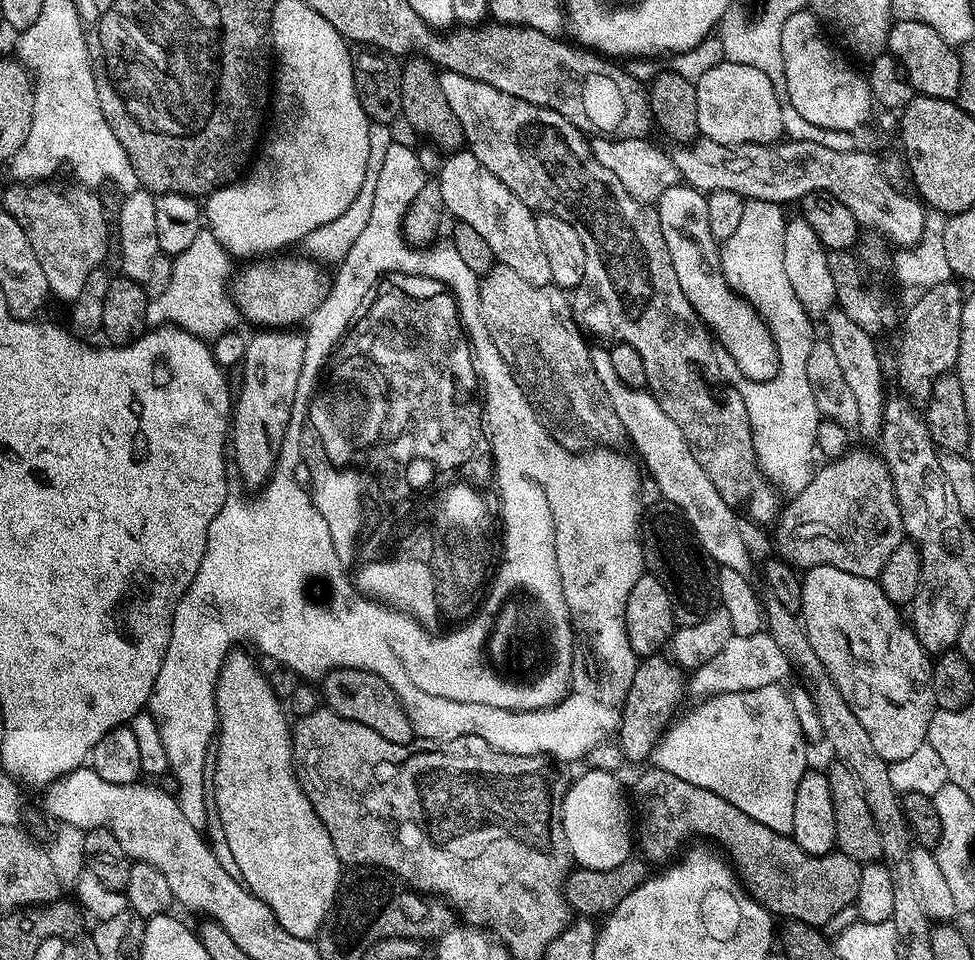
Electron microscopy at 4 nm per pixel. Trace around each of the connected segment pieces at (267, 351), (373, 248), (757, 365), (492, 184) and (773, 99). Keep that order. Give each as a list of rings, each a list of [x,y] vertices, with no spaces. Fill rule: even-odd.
[[[294,330],[257,331],[260,333],[244,348],[244,385],[235,393],[232,405],[230,452],[234,457],[234,467],[240,472],[240,479],[248,486],[253,486],[252,484],[262,486],[271,476],[272,469],[276,466],[280,443],[286,438],[286,428],[290,422],[298,382],[306,376],[306,365],[303,360],[306,342],[299,331],[298,333],[290,331]]]
[[[389,143],[384,157],[384,163],[380,171],[380,177],[374,192],[374,204],[368,219],[368,225],[363,229],[356,242],[354,242],[345,258],[335,267],[334,277],[331,277],[329,287],[331,288],[368,288],[372,284],[372,276],[379,275],[384,270],[404,270],[406,273],[423,273],[424,276],[434,277],[436,274],[436,256],[452,256],[456,249],[450,242],[444,244],[435,243],[433,246],[419,248],[408,243],[403,233],[404,216],[409,210],[413,200],[418,196],[423,186],[428,181],[424,174],[421,160],[414,148]]]
[[[678,182],[670,190],[666,190],[666,194],[662,194],[662,198],[658,202],[662,238],[666,238],[666,250],[670,250],[670,262],[674,262],[674,274],[678,274],[678,286],[682,286],[682,294],[686,294],[690,306],[694,306],[694,310],[705,324],[709,326],[720,324],[714,328],[719,347],[721,349],[724,347],[723,351],[726,355],[734,358],[740,373],[747,380],[769,380],[778,374],[776,343],[770,334],[768,323],[757,314],[751,305],[736,296],[726,282],[724,271],[720,265],[718,241],[710,234],[710,221],[706,219],[707,201],[707,195],[700,189],[690,188],[687,184]]]
[[[457,150],[447,157],[448,161],[440,168],[438,181],[441,188],[443,211],[453,221],[474,226],[482,238],[486,238],[490,250],[494,250],[497,261],[503,267],[522,274],[526,282],[534,286],[546,286],[552,283],[550,265],[542,250],[542,241],[538,238],[536,216],[527,208],[474,154],[467,150]]]
[[[725,62],[710,66],[710,70],[706,70],[706,74],[702,74],[702,78],[694,83],[697,90],[697,126],[703,139],[719,144],[775,144],[785,135],[780,110],[781,97],[770,78],[762,74],[762,70],[754,70],[754,66]]]

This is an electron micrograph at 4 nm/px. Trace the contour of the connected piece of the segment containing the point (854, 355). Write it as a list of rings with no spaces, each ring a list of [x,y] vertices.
[[[839,306],[829,308],[826,319],[828,319],[826,339],[830,342],[830,346],[834,346],[834,355],[838,358],[842,374],[846,374],[846,383],[850,385],[854,399],[858,402],[858,432],[864,436],[872,436],[872,438],[879,437],[880,427],[884,425],[886,391],[884,392],[884,368],[880,365],[880,352],[876,349],[877,341],[870,334],[866,334],[862,326],[857,326]]]

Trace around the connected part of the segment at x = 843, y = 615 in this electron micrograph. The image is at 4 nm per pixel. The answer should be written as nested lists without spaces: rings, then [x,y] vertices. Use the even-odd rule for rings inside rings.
[[[834,566],[812,567],[802,578],[802,606],[800,618],[812,645],[812,649],[837,684],[842,698],[850,706],[854,716],[868,732],[878,756],[886,763],[904,760],[924,743],[927,743],[929,722],[936,711],[933,694],[933,661],[920,644],[911,628],[904,628],[897,605],[886,598],[877,579],[860,578],[847,574]]]

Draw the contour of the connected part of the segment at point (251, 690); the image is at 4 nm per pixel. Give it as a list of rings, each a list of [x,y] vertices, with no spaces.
[[[229,655],[225,661],[220,678],[216,683],[216,719],[218,721],[218,739],[214,744],[214,771],[210,776],[210,784],[214,789],[214,812],[220,815],[220,828],[224,831],[224,844],[236,863],[235,871],[248,891],[254,893],[274,914],[274,918],[290,934],[294,934],[303,940],[312,940],[324,924],[332,904],[336,900],[336,891],[340,885],[342,875],[342,861],[334,850],[334,842],[330,842],[330,834],[326,826],[318,818],[314,806],[306,798],[306,794],[300,788],[297,769],[294,767],[292,758],[292,734],[290,731],[290,720],[284,717],[285,705],[274,694],[274,690],[268,684],[268,676],[256,669],[256,664],[248,656]]]

